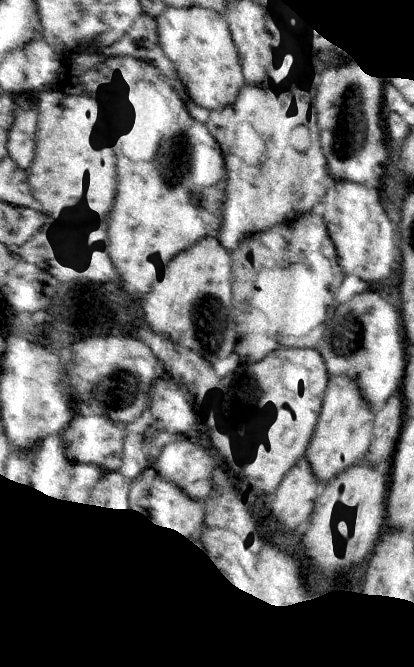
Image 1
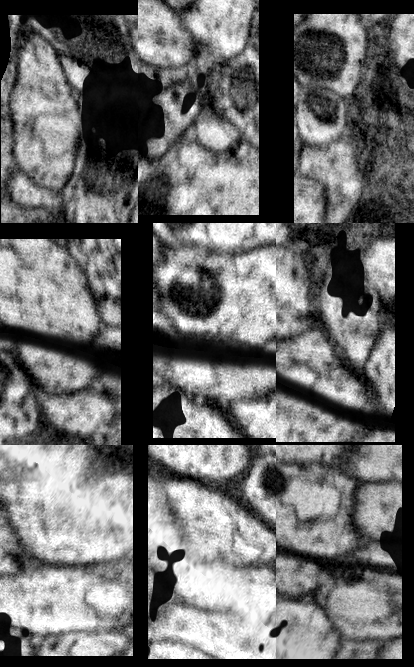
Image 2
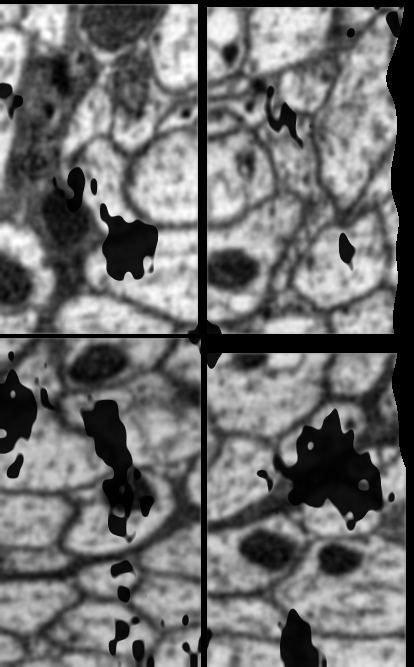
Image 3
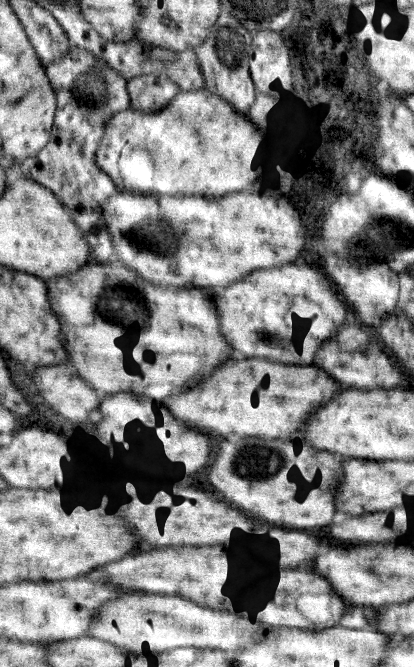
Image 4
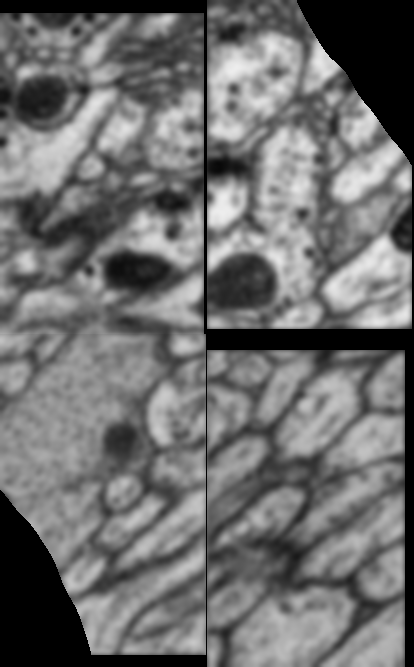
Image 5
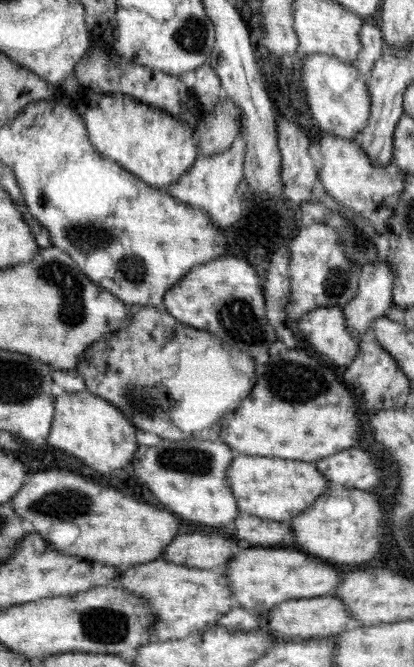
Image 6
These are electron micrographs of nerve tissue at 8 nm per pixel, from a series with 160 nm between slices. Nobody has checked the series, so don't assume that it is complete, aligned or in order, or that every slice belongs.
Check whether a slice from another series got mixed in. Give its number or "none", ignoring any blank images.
5

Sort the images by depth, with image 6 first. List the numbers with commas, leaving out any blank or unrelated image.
6, 1, 3, 4, 2

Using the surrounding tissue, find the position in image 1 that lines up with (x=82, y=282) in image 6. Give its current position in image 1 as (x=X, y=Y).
(x=229, y=149)

